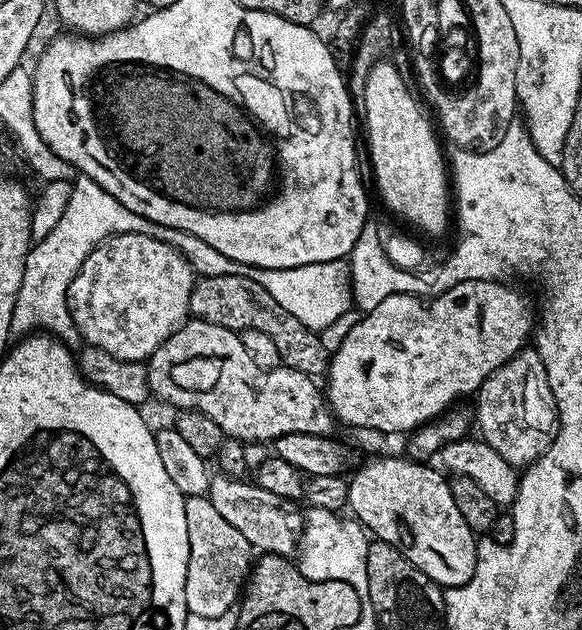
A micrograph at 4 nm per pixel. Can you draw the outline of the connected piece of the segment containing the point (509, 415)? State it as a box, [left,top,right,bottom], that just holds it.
[474,347,560,467]

